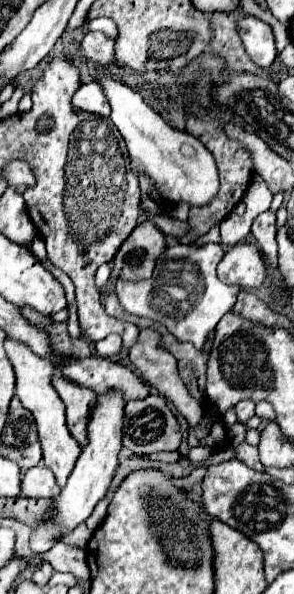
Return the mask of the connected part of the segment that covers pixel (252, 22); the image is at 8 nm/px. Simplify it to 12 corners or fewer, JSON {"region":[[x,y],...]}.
{"region":[[257,17],[239,19],[239,37],[255,65],[277,57],[271,27]]}

